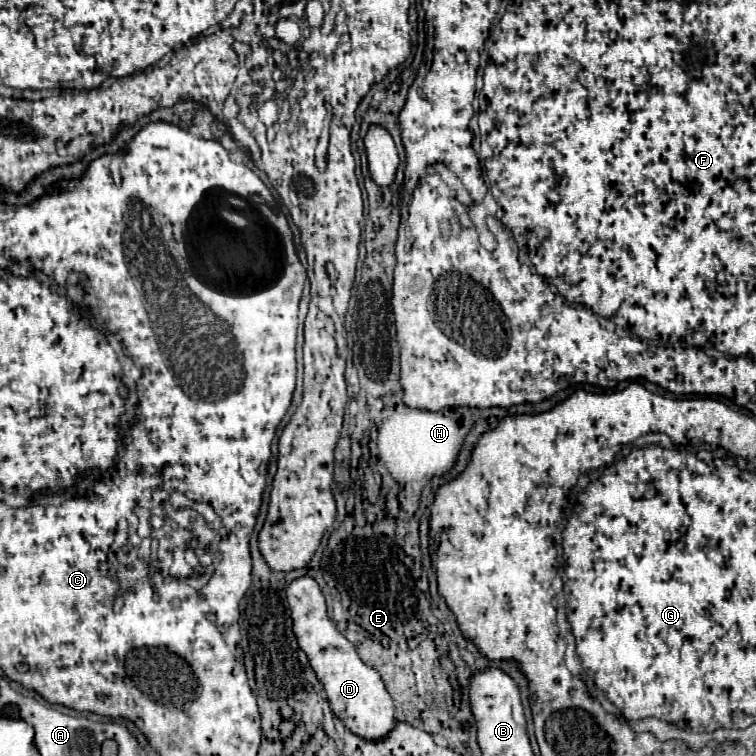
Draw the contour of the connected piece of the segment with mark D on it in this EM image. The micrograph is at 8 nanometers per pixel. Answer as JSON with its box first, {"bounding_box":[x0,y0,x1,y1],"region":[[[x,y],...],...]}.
{"bounding_box":[288,577,396,741],"region":[[[300,577],[288,587],[288,605],[292,613],[296,641],[304,649],[318,681],[324,685],[332,713],[344,723],[350,733],[364,737],[366,741],[382,741],[396,727],[394,703],[380,679],[380,675],[364,665],[354,651],[352,643],[336,631],[326,613],[324,595],[312,577]]]}

